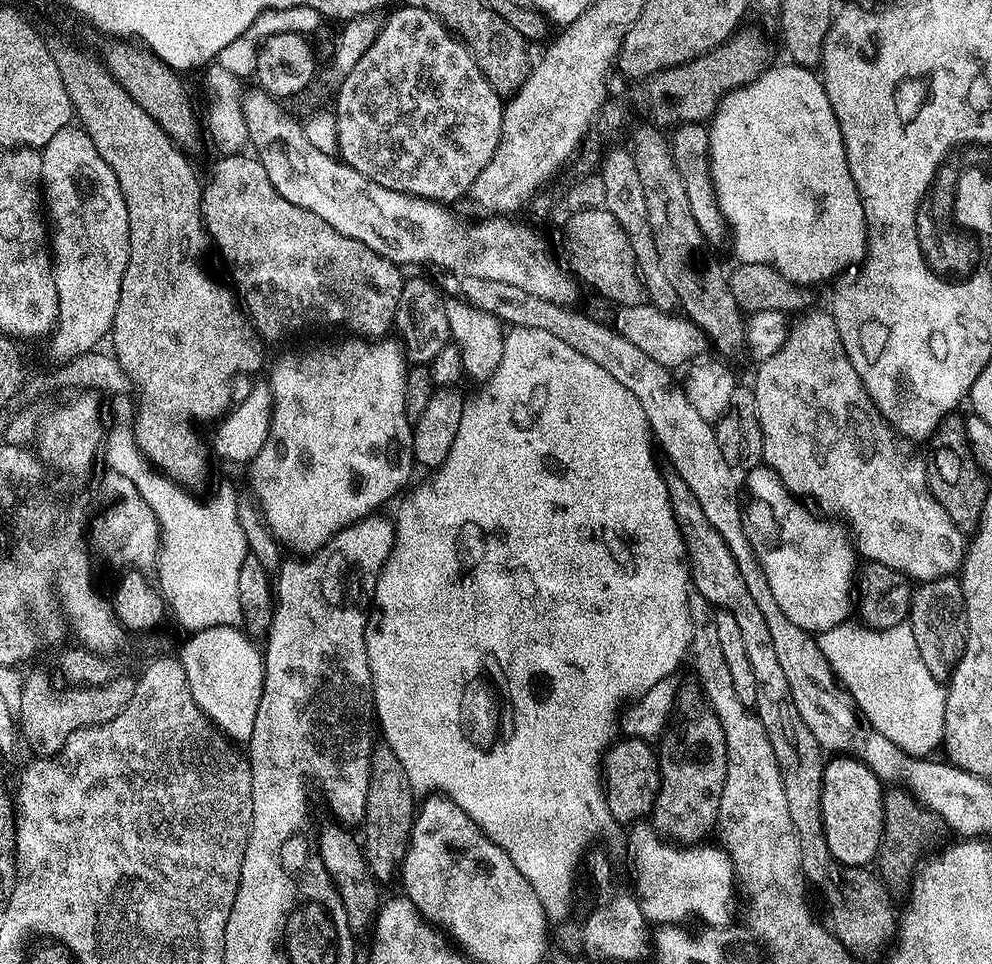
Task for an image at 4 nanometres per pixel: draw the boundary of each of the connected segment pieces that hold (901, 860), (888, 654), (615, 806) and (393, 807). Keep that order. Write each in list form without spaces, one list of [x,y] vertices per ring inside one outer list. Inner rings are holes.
[[[894,788],[885,793],[883,802],[883,838],[880,839],[879,850],[876,852],[874,864],[877,875],[883,881],[884,887],[893,899],[898,900],[898,897],[902,895],[902,897],[905,897],[909,893],[919,866],[923,861],[922,854],[924,850],[930,850],[938,845],[938,847],[941,847],[946,842],[944,840],[947,836],[950,836],[950,830],[946,826],[945,820],[928,808],[921,807],[911,793],[901,788]]]
[[[845,622],[835,624],[819,633],[818,643],[826,662],[831,666],[837,677],[852,676],[850,691],[852,700],[863,719],[872,725],[878,734],[890,738],[894,746],[912,756],[928,758],[933,755],[935,748],[941,747],[944,739],[944,715],[946,714],[946,688],[931,676],[922,657],[918,652],[914,634],[908,622],[891,624],[888,628],[865,626],[863,623]]]
[[[635,738],[617,739],[606,753],[602,776],[606,781],[608,809],[617,825],[635,825],[651,813],[660,789],[660,762],[649,741]]]
[[[383,742],[373,743],[370,754],[370,783],[367,787],[366,810],[361,823],[364,832],[362,847],[370,873],[377,881],[388,879],[399,867],[407,851],[408,839],[411,836],[412,824],[416,813],[415,793],[409,787],[402,770],[402,762],[398,762],[398,754],[390,750]]]

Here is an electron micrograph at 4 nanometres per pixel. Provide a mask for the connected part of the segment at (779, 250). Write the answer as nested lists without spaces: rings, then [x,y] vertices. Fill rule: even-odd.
[[[791,62],[774,64],[765,67],[760,75],[754,77],[748,84],[743,84],[740,88],[732,88],[720,97],[715,112],[712,113],[706,124],[708,130],[708,166],[712,175],[712,190],[716,195],[716,204],[720,208],[721,215],[724,216],[730,240],[732,236],[732,248],[736,251],[737,261],[740,264],[768,264],[772,268],[778,269],[788,280],[804,286],[810,283],[808,281],[812,278],[812,267],[815,266],[816,260],[820,263],[816,268],[816,276],[820,280],[834,275],[847,264],[854,263],[853,265],[855,265],[867,247],[868,223],[864,218],[862,200],[854,186],[854,178],[850,174],[838,118],[834,118],[830,98],[826,98],[823,79],[813,69],[803,68],[801,64]]]

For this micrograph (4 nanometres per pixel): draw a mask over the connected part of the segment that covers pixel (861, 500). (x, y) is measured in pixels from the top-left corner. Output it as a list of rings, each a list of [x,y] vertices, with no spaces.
[[[805,311],[801,315],[805,316],[796,325],[793,323],[787,329],[784,345],[772,357],[767,357],[759,361],[758,364],[760,369],[756,372],[754,391],[756,394],[756,405],[758,406],[758,418],[760,419],[762,434],[764,435],[763,463],[767,467],[773,468],[784,485],[794,494],[802,498],[808,498],[804,496],[813,496],[814,499],[820,502],[822,507],[829,508],[832,512],[841,512],[845,516],[843,519],[850,525],[850,532],[854,537],[855,547],[865,561],[875,562],[882,566],[890,566],[894,570],[903,573],[912,582],[955,577],[964,566],[964,556],[966,553],[965,533],[953,522],[950,514],[946,514],[944,507],[933,498],[928,487],[928,472],[926,471],[925,461],[923,464],[920,460],[912,460],[909,462],[908,468],[904,468],[902,457],[895,456],[892,452],[880,452],[880,440],[876,437],[876,420],[878,424],[878,416],[874,411],[872,399],[868,397],[868,392],[864,389],[864,383],[860,380],[860,375],[854,370],[854,366],[842,346],[842,338],[838,334],[838,326],[834,322],[832,315],[827,311],[812,311]]]

